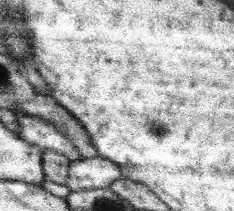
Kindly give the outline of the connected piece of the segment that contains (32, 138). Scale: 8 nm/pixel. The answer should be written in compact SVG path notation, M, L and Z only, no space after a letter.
M17 114L17 121L21 130L21 138L29 143L39 146L44 151L55 150L64 153L68 160L76 161L82 158L79 149L72 144L63 132L55 127L55 124L39 116Z

